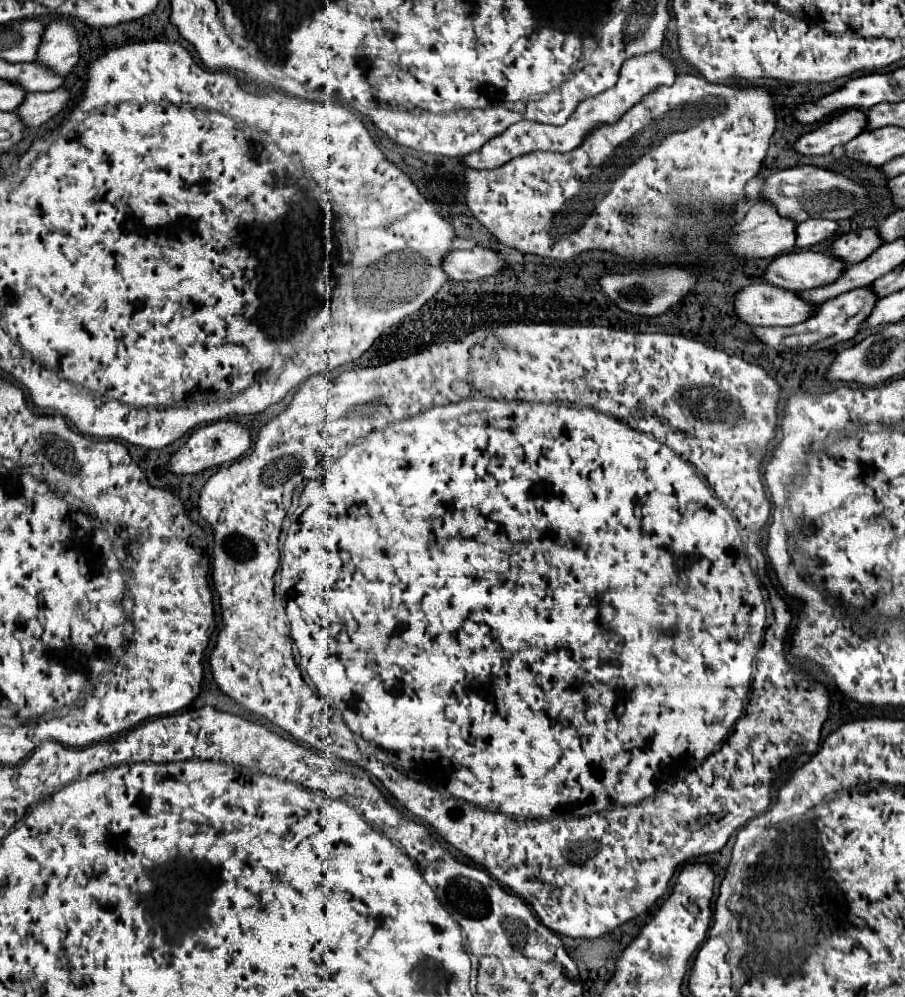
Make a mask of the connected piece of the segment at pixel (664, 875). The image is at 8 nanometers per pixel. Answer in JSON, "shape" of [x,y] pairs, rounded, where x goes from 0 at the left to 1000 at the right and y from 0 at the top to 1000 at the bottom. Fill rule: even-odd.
{"shape":[[[586,324],[586,326],[557,326],[557,328],[550,328],[550,330],[533,330],[533,332],[526,332],[526,334],[522,334],[522,336],[517,336],[517,338],[515,338],[515,340],[510,340],[510,342],[502,342],[502,344],[484,344],[484,346],[477,346],[477,348],[475,348],[475,350],[471,350],[471,352],[466,352],[466,354],[460,354],[460,356],[453,356],[453,358],[449,358],[449,360],[438,360],[438,362],[433,362],[433,364],[427,364],[427,366],[420,366],[420,368],[404,368],[404,370],[391,370],[391,372],[386,372],[386,364],[380,364],[380,366],[376,366],[376,368],[371,368],[371,370],[369,370],[369,372],[362,372],[362,374],[358,374],[358,376],[354,376],[354,374],[351,374],[351,376],[345,376],[345,378],[343,378],[343,380],[340,380],[340,382],[338,382],[338,384],[336,384],[336,386],[329,386],[329,388],[327,388],[327,390],[320,390],[320,392],[318,392],[318,394],[316,394],[316,396],[314,396],[314,400],[312,400],[312,402],[314,402],[314,404],[316,404],[316,406],[314,406],[314,412],[312,412],[312,414],[309,414],[309,416],[305,416],[305,418],[303,418],[303,420],[301,420],[301,422],[296,422],[296,424],[294,424],[294,426],[292,426],[292,428],[290,428],[290,430],[287,430],[287,432],[285,432],[285,438],[283,438],[283,444],[281,444],[281,452],[276,452],[276,454],[274,454],[274,458],[267,458],[267,460],[265,460],[265,464],[261,464],[261,466],[254,466],[254,468],[245,468],[245,470],[243,470],[243,472],[241,472],[241,474],[236,474],[236,476],[234,476],[234,478],[232,478],[232,480],[230,480],[230,482],[228,482],[228,486],[225,486],[225,488],[223,488],[223,492],[221,492],[221,501],[219,501],[219,515],[221,515],[221,519],[223,519],[223,521],[225,521],[225,523],[228,523],[228,525],[230,525],[230,527],[232,527],[232,529],[234,529],[234,533],[236,533],[236,573],[234,573],[234,583],[236,583],[236,591],[239,591],[239,595],[241,595],[241,599],[243,599],[243,615],[245,615],[245,631],[243,631],[243,633],[241,633],[241,639],[239,639],[239,647],[236,647],[236,651],[234,651],[234,655],[232,655],[232,659],[230,659],[230,665],[232,665],[232,669],[234,669],[234,679],[236,679],[236,683],[239,683],[239,687],[241,687],[241,689],[243,689],[243,691],[245,691],[245,695],[250,695],[250,697],[252,697],[252,699],[254,699],[254,701],[259,701],[259,703],[261,703],[261,705],[265,705],[265,707],[267,707],[267,709],[274,709],[274,713],[278,713],[278,715],[283,715],[283,717],[290,717],[290,719],[294,719],[294,721],[296,721],[296,723],[301,723],[301,725],[303,725],[303,727],[307,727],[307,729],[312,729],[312,731],[314,731],[314,733],[318,733],[318,735],[320,735],[320,737],[323,737],[323,739],[325,739],[325,741],[327,741],[327,743],[329,743],[329,745],[334,745],[334,747],[343,747],[343,749],[345,749],[345,751],[351,751],[351,753],[354,753],[354,755],[367,755],[367,757],[371,757],[371,759],[380,759],[380,761],[382,761],[382,763],[389,763],[389,765],[396,765],[396,767],[398,767],[398,769],[402,769],[402,771],[404,771],[404,773],[407,773],[407,775],[411,775],[411,777],[413,777],[413,779],[415,779],[415,781],[418,781],[418,783],[420,783],[420,785],[422,785],[422,787],[424,787],[424,789],[427,789],[427,791],[429,791],[429,795],[431,795],[431,797],[433,797],[433,799],[435,799],[435,801],[438,801],[438,803],[440,803],[440,805],[442,805],[442,807],[444,807],[444,809],[446,809],[446,811],[451,811],[451,813],[453,813],[453,815],[455,815],[455,817],[457,817],[457,819],[460,819],[460,821],[462,821],[462,823],[466,823],[466,825],[471,825],[471,827],[475,827],[475,829],[480,829],[480,831],[482,831],[482,834],[484,834],[484,838],[486,838],[486,840],[488,840],[488,842],[491,842],[491,844],[493,844],[493,846],[495,846],[495,848],[497,848],[497,850],[502,850],[502,852],[504,852],[504,854],[508,854],[508,856],[510,856],[510,858],[513,858],[513,860],[515,860],[515,862],[519,862],[519,864],[524,864],[524,866],[528,866],[528,868],[533,868],[533,870],[535,870],[535,872],[537,872],[537,874],[539,874],[539,876],[541,876],[541,878],[544,878],[544,880],[546,880],[546,882],[550,882],[550,884],[552,884],[552,886],[555,886],[555,888],[559,888],[559,890],[561,890],[561,892],[566,892],[566,894],[568,894],[568,896],[570,896],[570,898],[575,898],[575,900],[577,900],[577,902],[579,902],[579,904],[583,904],[583,908],[588,908],[588,912],[590,912],[590,914],[592,914],[592,918],[594,918],[594,922],[597,922],[597,924],[599,924],[599,926],[601,926],[601,928],[603,928],[603,930],[606,930],[606,932],[608,932],[608,934],[612,934],[612,936],[617,936],[617,938],[625,938],[625,940],[665,940],[665,938],[667,938],[667,936],[674,936],[674,934],[676,934],[676,932],[681,932],[681,930],[683,930],[683,928],[687,928],[687,926],[692,926],[692,924],[694,924],[694,922],[701,922],[701,920],[705,920],[705,918],[709,918],[709,916],[712,916],[712,914],[716,914],[716,912],[718,912],[718,910],[720,910],[720,908],[723,908],[723,904],[725,904],[725,902],[727,902],[727,900],[731,900],[731,898],[734,898],[734,896],[736,896],[736,892],[738,892],[738,884],[740,884],[740,880],[743,880],[743,876],[745,876],[745,874],[747,874],[747,870],[751,870],[751,868],[754,868],[754,866],[758,866],[758,864],[762,864],[762,862],[769,862],[769,860],[776,860],[776,858],[782,858],[782,856],[791,856],[791,854],[796,854],[796,852],[798,852],[798,850],[800,850],[800,848],[802,848],[802,844],[804,844],[804,842],[807,842],[807,838],[809,838],[809,836],[811,836],[811,834],[813,834],[813,831],[818,831],[818,829],[820,829],[820,827],[822,827],[822,825],[824,825],[824,823],[827,823],[827,821],[831,821],[831,819],[835,819],[835,817],[840,817],[840,815],[844,815],[844,813],[846,813],[846,811],[849,811],[849,807],[851,807],[851,803],[853,803],[853,797],[851,797],[851,789],[853,789],[853,783],[855,783],[855,779],[857,779],[857,773],[860,773],[860,769],[862,769],[862,767],[864,767],[864,765],[866,765],[866,763],[869,763],[869,761],[871,761],[871,759],[875,759],[875,757],[877,757],[877,755],[902,755],[902,753],[904,753],[904,747],[906,747],[906,733],[908,733],[908,727],[910,727],[910,723],[913,723],[913,721],[915,721],[915,709],[917,709],[917,695],[915,695],[915,690],[914,690],[914,689],[913,689],[913,687],[908,687],[908,685],[906,685],[906,683],[904,683],[904,681],[899,681],[899,679],[893,679],[893,678],[892,678],[892,677],[891,677],[891,676],[888,676],[888,675],[886,675],[886,673],[882,673],[882,671],[880,671],[880,669],[875,669],[875,667],[873,667],[873,665],[871,665],[871,663],[869,663],[869,659],[866,659],[866,651],[869,651],[869,643],[871,643],[871,637],[873,637],[873,625],[875,625],[875,615],[873,615],[873,609],[871,609],[871,605],[869,605],[869,601],[866,601],[866,599],[864,599],[864,597],[862,597],[862,595],[860,595],[860,593],[857,593],[857,589],[855,589],[855,585],[853,585],[853,583],[851,583],[851,579],[849,579],[849,575],[846,575],[846,559],[844,559],[844,555],[842,555],[842,551],[841,551],[841,547],[840,547],[840,534],[841,534],[841,531],[842,531],[842,530],[843,530],[843,529],[844,529],[844,527],[846,527],[846,523],[849,523],[849,519],[851,519],[851,503],[849,503],[849,498],[846,498],[846,494],[844,494],[844,488],[842,488],[842,482],[840,482],[840,466],[842,466],[842,460],[844,460],[844,456],[846,456],[846,454],[849,454],[849,450],[851,450],[851,446],[853,446],[853,442],[855,442],[855,438],[857,438],[857,422],[860,422],[860,416],[857,416],[857,408],[860,408],[860,400],[862,400],[862,386],[860,386],[860,382],[857,382],[857,380],[855,380],[855,378],[853,378],[853,376],[851,376],[851,374],[849,374],[849,372],[846,372],[846,370],[844,370],[844,368],[840,368],[840,366],[833,366],[833,364],[827,364],[827,362],[822,362],[822,360],[818,360],[818,358],[809,358],[809,356],[802,356],[802,354],[800,354],[800,352],[793,352],[793,350],[789,350],[789,348],[782,348],[782,346],[778,346],[778,344],[771,344],[771,342],[767,342],[767,340],[760,340],[760,338],[754,338],[754,336],[738,336],[738,334],[694,334],[694,332],[683,332],[683,330],[674,330],[674,328],[654,328],[654,326],[648,326],[648,328],[645,328],[645,326],[636,326],[636,325],[634,325],[634,326],[608,326],[608,324]],[[524,364],[530,364],[530,366],[539,366],[539,370],[541,370],[541,374],[546,374],[546,376],[548,376],[548,380],[546,380],[546,384],[548,384],[548,392],[546,392],[546,396],[548,396],[548,400],[559,400],[559,402],[548,402],[548,400],[515,400],[515,398],[519,398],[519,396],[522,396],[522,388],[524,388],[524,382],[522,382],[522,378],[519,378],[519,374],[522,374],[522,370],[524,370]],[[482,402],[486,402],[486,404],[497,404],[497,406],[491,406],[491,408],[477,408],[477,406],[482,406]],[[738,480],[740,480],[740,482],[743,482],[743,486],[747,486],[747,490],[751,490],[751,496],[754,496],[754,504],[745,504],[745,503],[741,503],[741,495],[737,495],[737,482],[738,482]],[[338,482],[340,482],[340,486],[338,486],[338,488],[336,488],[336,492],[334,492],[334,496],[331,496],[331,503],[329,503],[329,509],[327,509],[327,513],[325,513],[325,515],[323,515],[323,517],[320,517],[320,529],[318,529],[318,537],[316,537],[316,538],[315,538],[315,539],[309,539],[309,533],[312,533],[312,526],[313,526],[313,523],[314,523],[314,521],[315,521],[315,519],[316,519],[316,517],[317,517],[317,513],[318,513],[318,511],[319,511],[319,510],[320,510],[320,508],[322,508],[322,507],[323,507],[323,496],[325,496],[325,492],[327,492],[327,488],[329,488],[329,486],[336,486],[336,484],[338,484]],[[825,544],[828,544],[828,549],[829,549],[829,550],[828,550],[828,551],[834,551],[834,552],[838,552],[838,565],[840,565],[840,571],[842,571],[842,585],[844,585],[844,589],[846,589],[846,591],[851,591],[851,593],[853,593],[853,595],[851,595],[851,597],[844,597],[844,613],[842,613],[842,607],[840,607],[840,605],[838,605],[838,579],[835,579],[835,573],[833,573],[833,571],[831,571],[831,569],[829,569],[829,565],[827,565],[827,561],[824,561],[824,557],[822,557],[822,555],[820,555],[820,553],[818,553],[818,547],[820,547],[820,546],[821,546],[821,545],[825,545]],[[424,629],[427,629],[427,631],[429,631],[429,635],[424,635],[424,633],[422,633],[422,631],[424,631]],[[765,643],[767,643],[767,661],[760,661],[760,651],[765,651]],[[747,651],[754,651],[754,657],[747,657]],[[330,661],[331,661],[331,667],[334,667],[334,671],[336,671],[336,673],[338,673],[338,675],[340,675],[340,679],[343,679],[343,681],[345,681],[345,685],[347,685],[347,687],[349,687],[349,691],[351,691],[351,693],[347,693],[347,691],[345,691],[345,689],[343,689],[343,687],[338,687],[338,683],[336,683],[336,679],[329,679],[329,675],[331,675],[331,674],[333,674],[333,670],[331,670],[331,668],[330,668]],[[314,675],[320,675],[320,687],[312,687],[312,685],[314,685],[314,683],[312,683],[312,679],[316,679],[316,677],[314,677]],[[625,695],[641,695],[641,697],[639,697],[639,707],[634,707],[634,709],[632,709],[632,711],[634,711],[634,713],[632,713],[632,711],[630,711],[630,707],[628,707],[628,709],[625,709],[625,699],[628,699],[628,697],[625,697]],[[402,743],[404,743],[404,745],[409,745],[409,747],[415,747],[415,749],[418,749],[418,751],[422,751],[422,753],[427,753],[427,755],[429,755],[429,759],[431,759],[431,761],[433,761],[433,763],[431,763],[431,765],[435,765],[435,767],[438,767],[438,771],[435,771],[435,767],[431,767],[431,765],[427,765],[427,763],[420,763],[420,761],[418,761],[418,759],[415,759],[415,755],[413,755],[413,753],[411,753],[411,751],[409,751],[409,749],[407,749],[407,747],[404,747],[404,745],[402,745]],[[756,761],[758,761],[758,765],[767,765],[767,773],[762,773],[762,779],[756,779]],[[749,779],[756,779],[756,781],[754,781],[754,787],[751,787],[751,789],[754,789],[754,791],[751,791],[751,789],[747,789],[747,787],[745,787],[745,789],[743,789],[743,791],[738,791],[738,793],[736,793],[736,795],[731,795],[731,793],[734,793],[734,791],[736,791],[736,789],[738,789],[738,787],[740,787],[740,785],[745,785],[745,783],[747,783],[747,781],[749,781]]]}

